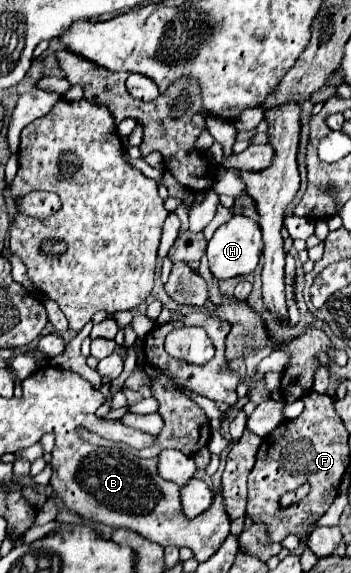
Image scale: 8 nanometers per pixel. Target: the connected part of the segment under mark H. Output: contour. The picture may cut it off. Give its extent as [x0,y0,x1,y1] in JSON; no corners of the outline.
[208,214,262,280]

